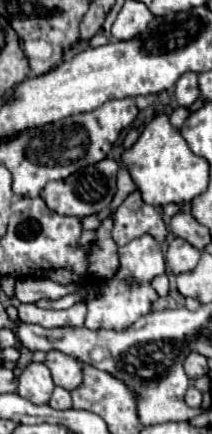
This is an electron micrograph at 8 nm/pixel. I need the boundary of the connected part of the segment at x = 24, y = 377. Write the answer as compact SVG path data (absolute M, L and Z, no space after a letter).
M31 363L19 375L17 393L35 405L45 405L51 399L55 385L51 381L51 371L45 363Z

